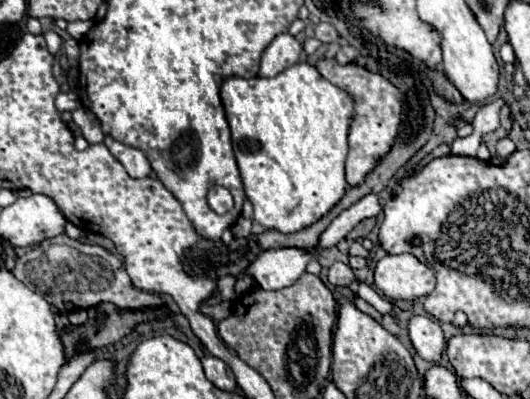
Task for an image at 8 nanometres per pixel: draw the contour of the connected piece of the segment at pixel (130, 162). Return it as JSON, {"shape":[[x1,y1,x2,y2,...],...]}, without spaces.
{"shape":[[104,135,104,145,110,149,110,153,124,165,124,169,128,171,130,177,134,179,144,179,152,173,152,167,146,159,146,155,140,151,140,149,134,149,134,147,128,147,120,141,116,141,114,137,110,135]]}

